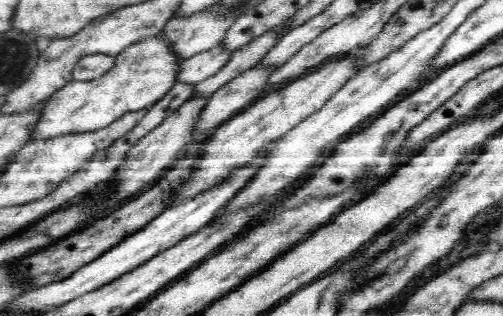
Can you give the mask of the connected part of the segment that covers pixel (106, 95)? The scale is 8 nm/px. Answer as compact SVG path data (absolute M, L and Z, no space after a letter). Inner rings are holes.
M149 35L124 47L115 57L112 70L92 81L68 82L47 102L39 120L38 129L29 142L37 139L52 139L70 132L94 131L108 126L127 111L150 108L159 102L178 82L182 63L179 62L170 41L158 35Z

